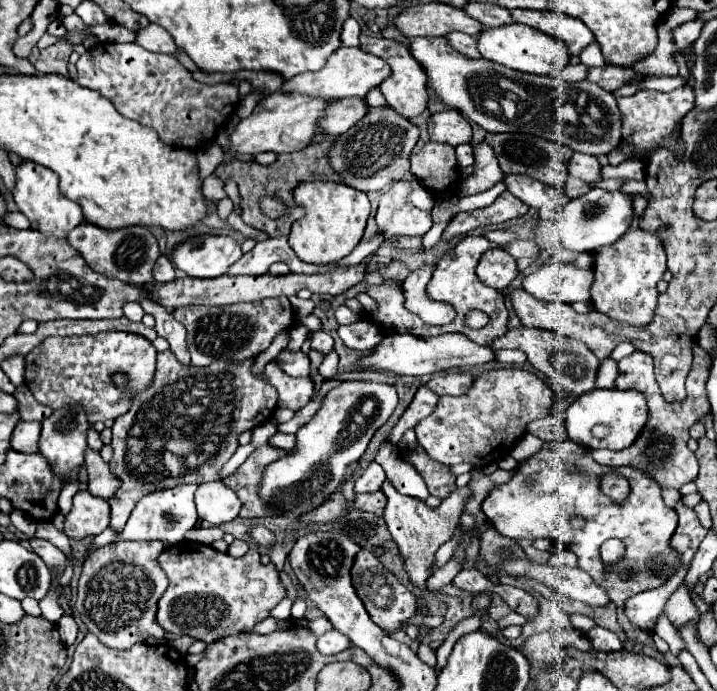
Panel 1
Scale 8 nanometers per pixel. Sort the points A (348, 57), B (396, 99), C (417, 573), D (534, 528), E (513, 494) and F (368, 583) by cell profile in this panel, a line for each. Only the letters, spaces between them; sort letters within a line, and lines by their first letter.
A
B
C
D E
F

